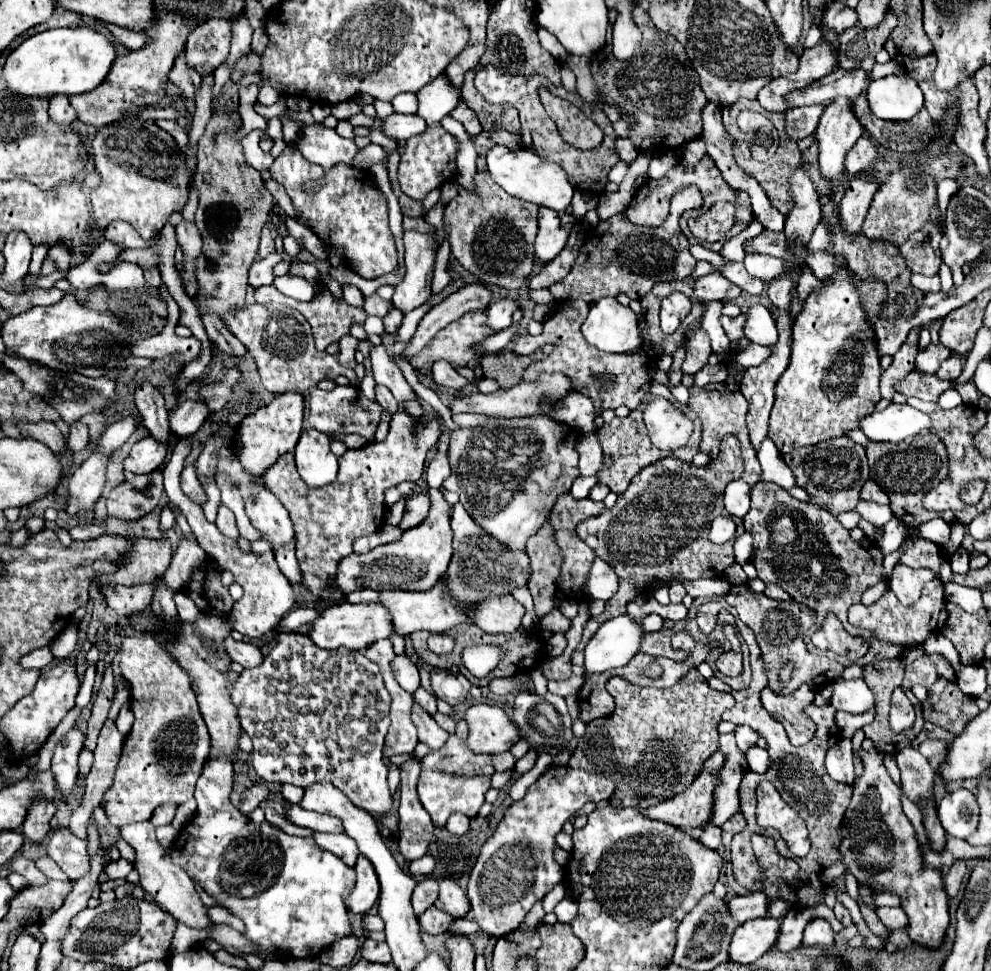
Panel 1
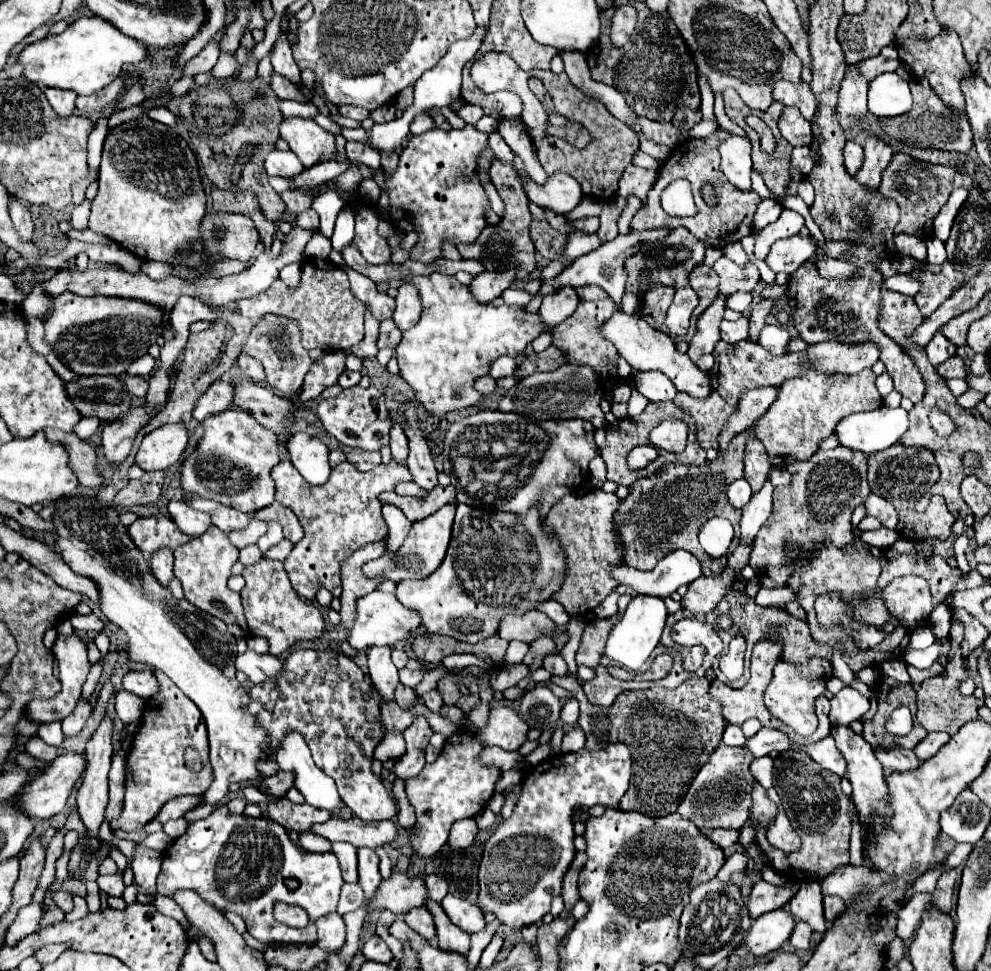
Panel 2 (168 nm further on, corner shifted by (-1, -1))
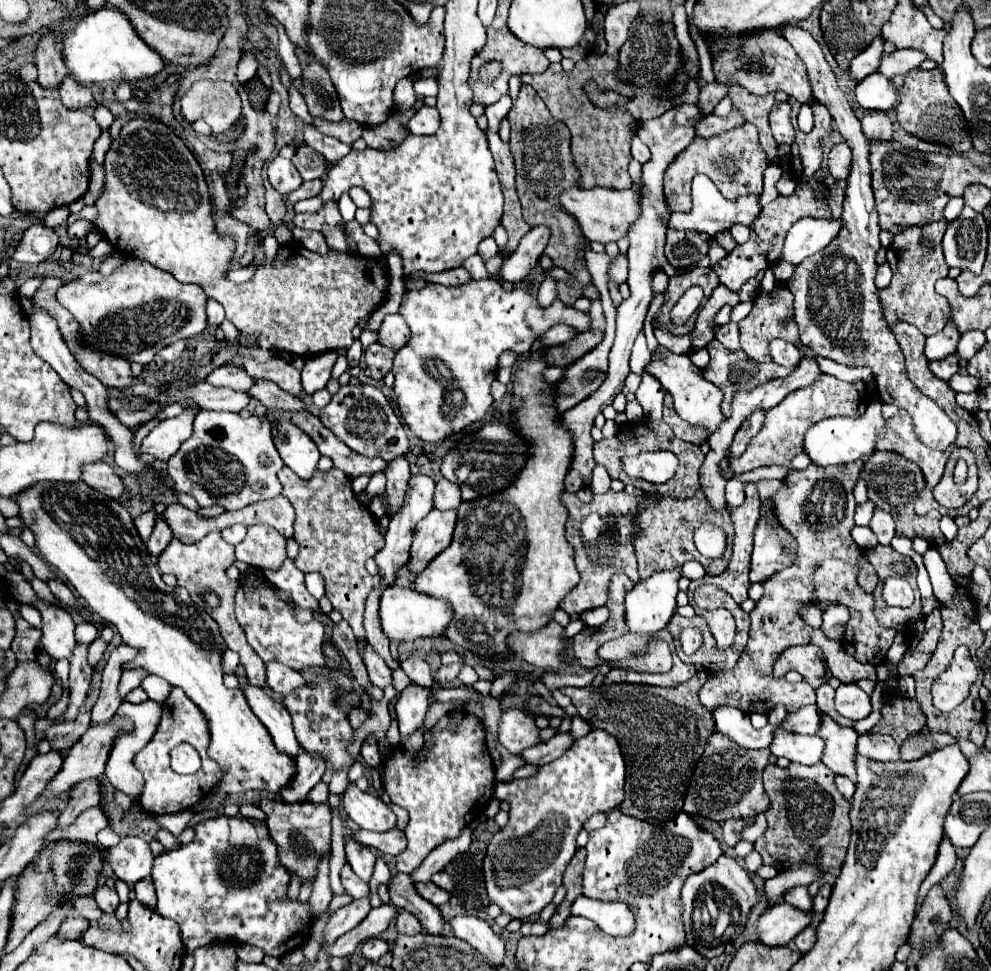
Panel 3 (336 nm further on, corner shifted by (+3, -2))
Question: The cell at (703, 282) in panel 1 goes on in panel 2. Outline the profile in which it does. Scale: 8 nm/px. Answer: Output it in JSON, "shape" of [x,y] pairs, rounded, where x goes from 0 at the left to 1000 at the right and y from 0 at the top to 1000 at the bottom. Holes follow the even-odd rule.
{"shape":[[[728,265],[726,269],[721,269],[719,277],[728,287],[726,302],[730,302],[730,304],[738,304],[742,300],[758,302],[762,298],[762,294],[766,291],[766,287],[768,287],[766,281],[764,281],[764,275],[748,277],[742,271],[738,271],[734,265]]]}

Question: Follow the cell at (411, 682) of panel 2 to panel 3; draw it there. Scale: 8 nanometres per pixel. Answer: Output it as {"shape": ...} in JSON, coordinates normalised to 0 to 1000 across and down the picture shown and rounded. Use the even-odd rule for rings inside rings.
{"shape":[[[421,676],[407,678],[407,680],[405,680],[405,688],[407,688],[407,692],[409,692],[417,702],[435,709],[435,704],[437,704],[435,688],[433,688],[433,684],[431,684],[427,678],[421,678]]]}

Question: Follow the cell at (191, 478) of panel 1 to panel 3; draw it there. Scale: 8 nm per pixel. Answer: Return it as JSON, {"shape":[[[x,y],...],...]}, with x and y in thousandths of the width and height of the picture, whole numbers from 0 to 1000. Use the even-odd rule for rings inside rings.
{"shape":[[[237,540],[237,542],[229,544],[229,548],[225,548],[225,556],[237,562],[237,560],[241,560],[247,554],[247,550],[249,550],[249,544],[243,542],[243,540]]]}

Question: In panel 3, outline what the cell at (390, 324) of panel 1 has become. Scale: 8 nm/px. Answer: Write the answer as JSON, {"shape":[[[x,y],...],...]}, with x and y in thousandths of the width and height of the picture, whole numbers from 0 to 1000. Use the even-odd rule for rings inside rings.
{"shape":[[[382,352],[374,354],[368,360],[368,373],[370,373],[370,379],[374,381],[376,391],[386,391],[388,389],[388,385],[397,377],[397,367],[399,367],[399,363],[395,358],[382,354]]]}

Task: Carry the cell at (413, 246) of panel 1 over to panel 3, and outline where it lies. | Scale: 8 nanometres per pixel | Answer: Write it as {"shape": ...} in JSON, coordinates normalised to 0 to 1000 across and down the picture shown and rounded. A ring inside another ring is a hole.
{"shape":[[[403,323],[388,325],[382,338],[382,354],[393,356],[395,360],[401,363],[411,354],[411,350],[413,350],[413,338],[409,330]]]}

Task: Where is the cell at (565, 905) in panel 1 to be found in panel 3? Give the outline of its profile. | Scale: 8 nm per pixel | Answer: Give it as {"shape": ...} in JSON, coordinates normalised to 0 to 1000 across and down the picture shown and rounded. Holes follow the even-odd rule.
{"shape":[[[584,923],[576,933],[578,943],[590,943],[598,947],[615,964],[635,964],[641,958],[641,945],[629,929],[608,929]]]}

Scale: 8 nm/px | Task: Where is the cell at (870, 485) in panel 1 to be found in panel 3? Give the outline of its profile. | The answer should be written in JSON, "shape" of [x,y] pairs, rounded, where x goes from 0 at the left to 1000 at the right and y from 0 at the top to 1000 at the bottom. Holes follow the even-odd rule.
{"shape":[[[887,523],[883,525],[883,529],[881,529],[879,538],[877,538],[877,544],[883,548],[887,560],[893,560],[893,562],[903,552],[903,538],[901,538],[901,533],[895,527],[887,527]]]}

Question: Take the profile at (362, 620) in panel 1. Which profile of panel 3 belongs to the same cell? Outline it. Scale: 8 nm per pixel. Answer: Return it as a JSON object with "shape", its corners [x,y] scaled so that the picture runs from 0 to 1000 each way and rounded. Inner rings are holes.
{"shape":[[[405,604],[391,606],[384,614],[382,632],[384,632],[386,651],[395,659],[419,659],[419,657],[447,655],[449,649],[451,649],[451,643],[457,636],[457,628],[455,628],[451,618],[425,612],[425,610],[417,608],[415,604],[411,604],[411,606],[405,606]]]}

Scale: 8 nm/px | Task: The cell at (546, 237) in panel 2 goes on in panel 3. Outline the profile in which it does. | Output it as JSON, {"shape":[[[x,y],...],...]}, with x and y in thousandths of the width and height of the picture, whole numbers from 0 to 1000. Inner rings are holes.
{"shape":[[[534,87],[526,89],[526,95],[518,105],[512,122],[516,126],[514,148],[522,173],[522,198],[528,214],[528,227],[534,233],[550,231],[556,237],[556,247],[550,255],[550,262],[558,268],[560,274],[566,274],[578,284],[576,292],[562,290],[562,307],[568,313],[578,315],[580,309],[588,305],[588,297],[596,292],[596,282],[590,270],[590,255],[594,249],[588,245],[582,227],[564,212],[564,200],[572,194],[580,194],[584,185],[584,175],[578,169],[578,161],[574,154],[574,132],[554,117],[552,109]]]}

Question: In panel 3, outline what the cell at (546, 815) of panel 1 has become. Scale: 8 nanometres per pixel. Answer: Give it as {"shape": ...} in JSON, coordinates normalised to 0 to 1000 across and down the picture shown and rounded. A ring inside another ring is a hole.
{"shape":[[[596,752],[592,758],[580,762],[580,766],[562,783],[544,791],[544,795],[530,803],[502,805],[497,820],[512,824],[516,828],[514,847],[506,853],[491,871],[491,882],[487,886],[489,910],[495,929],[504,931],[510,941],[516,945],[530,947],[538,941],[544,941],[560,923],[566,912],[568,898],[576,884],[582,877],[582,859],[588,853],[588,847],[602,836],[617,836],[629,826],[629,807],[631,807],[631,783],[623,762],[610,752]]]}

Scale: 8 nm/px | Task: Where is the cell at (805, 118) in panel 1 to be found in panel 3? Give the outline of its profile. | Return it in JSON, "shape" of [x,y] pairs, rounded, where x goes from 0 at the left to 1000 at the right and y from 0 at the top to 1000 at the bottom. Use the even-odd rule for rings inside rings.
{"shape":[[[794,105],[782,107],[776,117],[778,136],[780,136],[780,142],[784,144],[784,148],[798,148],[798,144],[802,142],[802,134],[798,130],[796,117],[798,117],[798,109]]]}

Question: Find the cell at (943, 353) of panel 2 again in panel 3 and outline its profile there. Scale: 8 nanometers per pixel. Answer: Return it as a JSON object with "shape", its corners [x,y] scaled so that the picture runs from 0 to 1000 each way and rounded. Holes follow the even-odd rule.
{"shape":[[[958,330],[950,342],[935,348],[935,354],[933,354],[935,371],[952,371],[954,367],[964,363],[966,352],[968,352],[968,340]]]}

